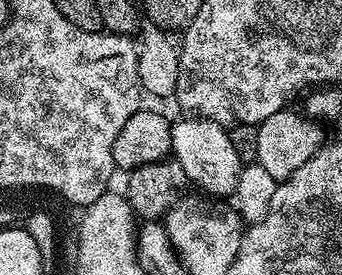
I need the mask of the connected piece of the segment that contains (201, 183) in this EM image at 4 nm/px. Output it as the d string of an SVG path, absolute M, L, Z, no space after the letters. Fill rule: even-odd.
M188 115L183 119L185 121L176 121L172 126L171 152L174 160L182 163L182 171L186 171L189 182L200 188L197 190L217 199L235 194L242 163L238 159L238 151L234 151L234 143L230 143L228 129L216 121L206 120L205 117Z

